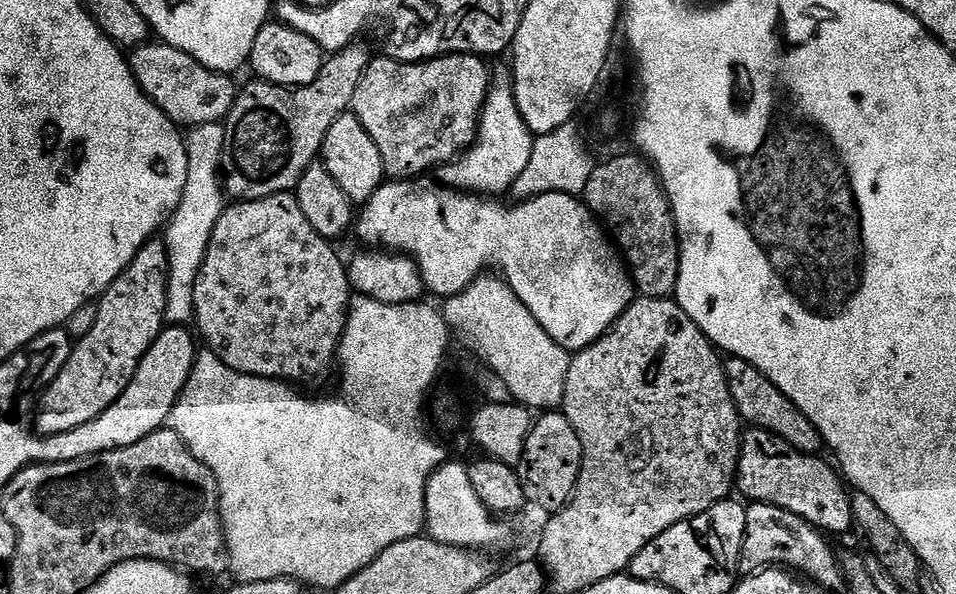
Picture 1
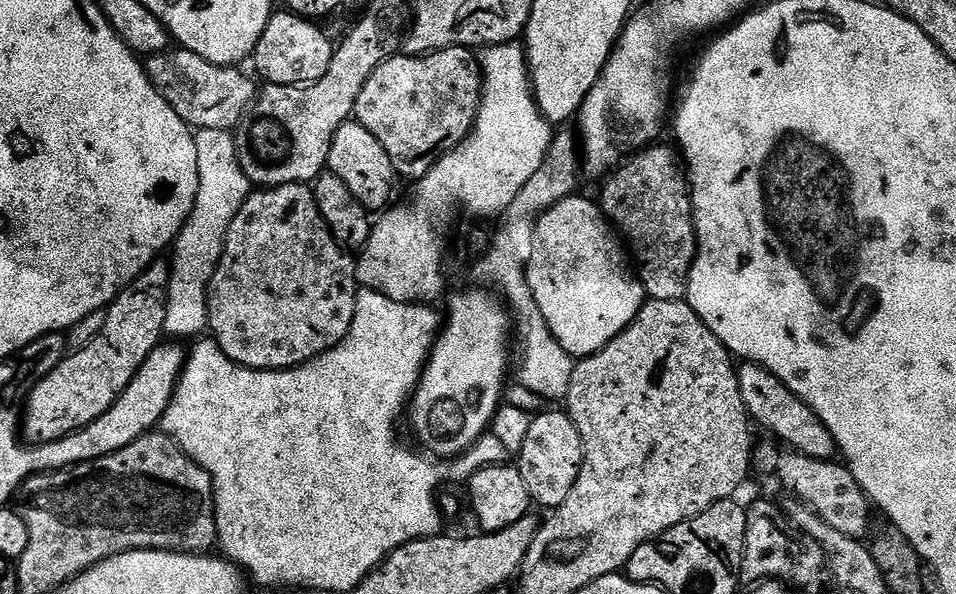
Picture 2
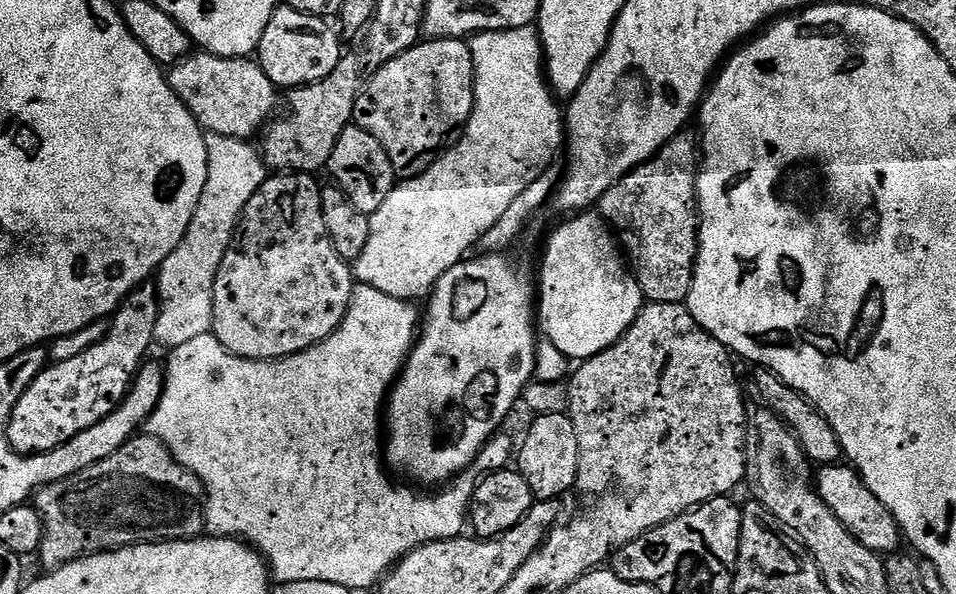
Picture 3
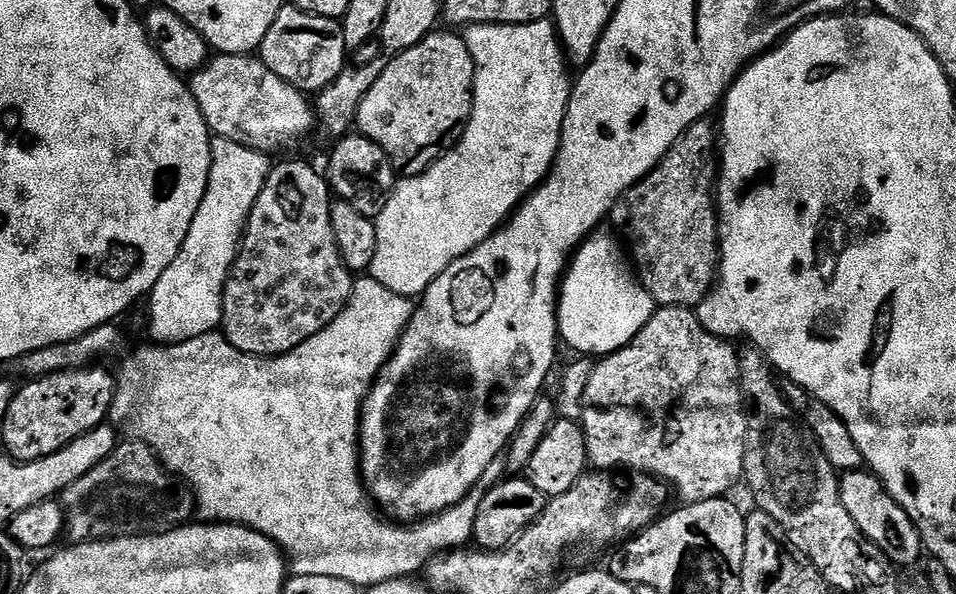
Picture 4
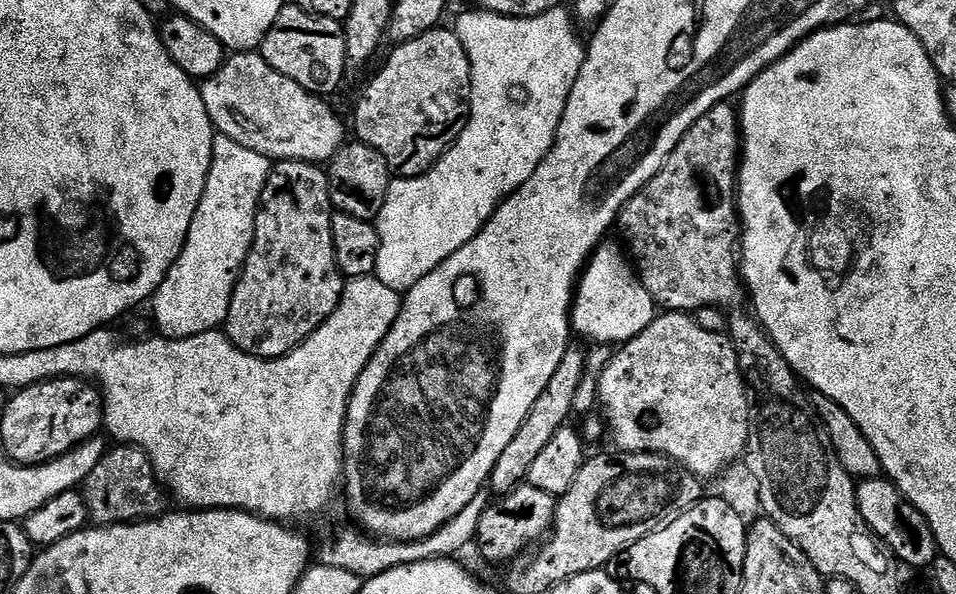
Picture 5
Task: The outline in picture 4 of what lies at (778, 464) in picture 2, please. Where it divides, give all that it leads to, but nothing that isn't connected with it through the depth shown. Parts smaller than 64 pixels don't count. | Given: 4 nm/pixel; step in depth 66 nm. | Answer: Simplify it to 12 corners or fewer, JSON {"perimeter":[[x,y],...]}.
{"perimeter":[[868,470],[840,476],[842,506],[893,565],[924,540]]}

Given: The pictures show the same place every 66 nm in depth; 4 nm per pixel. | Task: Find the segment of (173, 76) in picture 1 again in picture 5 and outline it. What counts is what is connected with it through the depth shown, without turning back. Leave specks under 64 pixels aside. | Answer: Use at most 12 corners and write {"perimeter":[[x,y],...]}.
{"perimeter":[[259,51],[199,85],[219,135],[324,166],[346,143],[329,101]]}

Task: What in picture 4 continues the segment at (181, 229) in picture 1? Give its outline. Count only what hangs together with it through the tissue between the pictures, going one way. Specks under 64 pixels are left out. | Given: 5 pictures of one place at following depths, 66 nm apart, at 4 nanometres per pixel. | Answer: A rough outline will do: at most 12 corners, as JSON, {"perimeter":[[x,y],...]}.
{"perimeter":[[216,136],[206,194],[152,287],[157,345],[221,327],[269,157]]}

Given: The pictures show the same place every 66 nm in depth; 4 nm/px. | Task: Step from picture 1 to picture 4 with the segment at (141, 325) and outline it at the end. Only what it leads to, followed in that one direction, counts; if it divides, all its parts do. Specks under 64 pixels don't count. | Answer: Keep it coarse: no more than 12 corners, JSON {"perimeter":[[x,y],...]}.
{"perimeter":[[100,366],[27,381],[2,447],[29,464],[108,420]]}

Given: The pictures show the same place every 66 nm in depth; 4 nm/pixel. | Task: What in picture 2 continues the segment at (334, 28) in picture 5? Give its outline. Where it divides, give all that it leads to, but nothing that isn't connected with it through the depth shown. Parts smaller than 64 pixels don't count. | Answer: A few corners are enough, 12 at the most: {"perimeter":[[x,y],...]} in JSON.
{"perimeter":[[273,11],[254,53],[269,84],[307,86],[330,70],[319,23]]}

